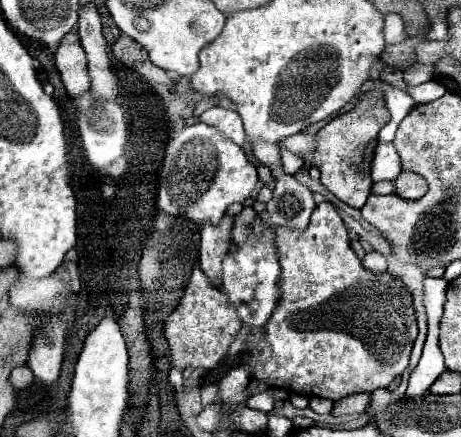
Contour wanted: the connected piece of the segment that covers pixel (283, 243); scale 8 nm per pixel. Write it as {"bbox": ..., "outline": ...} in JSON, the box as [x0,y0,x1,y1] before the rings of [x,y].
{"bbox":[225,204,417,402],"outline":[[[319,204],[303,232],[277,228],[275,246],[281,264],[281,302],[277,302],[273,316],[263,328],[251,328],[245,356],[225,378],[239,384],[255,378],[269,388],[281,388],[309,398],[329,398],[333,402],[355,392],[373,392],[389,386],[409,366],[409,354],[417,338],[415,310],[409,292],[387,272],[373,274],[361,266],[357,254],[349,246],[347,228],[333,204]]]}

